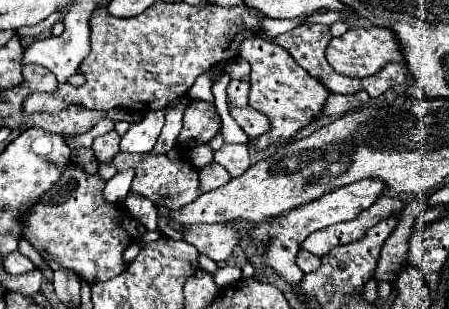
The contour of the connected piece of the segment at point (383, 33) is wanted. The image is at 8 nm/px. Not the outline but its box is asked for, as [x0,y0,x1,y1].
[326,26,404,78]

